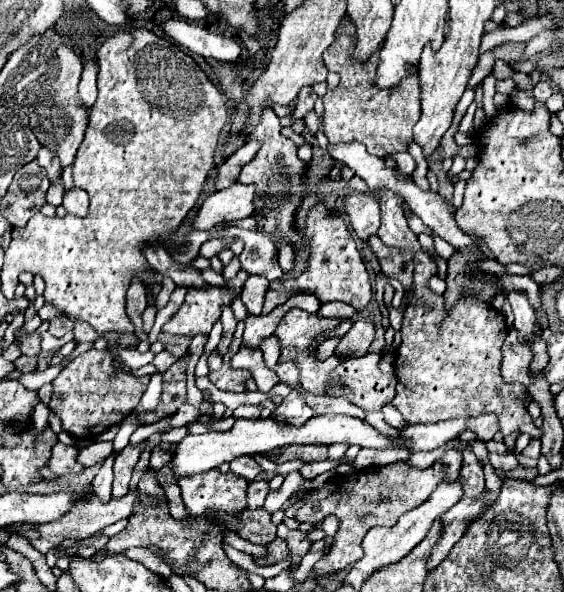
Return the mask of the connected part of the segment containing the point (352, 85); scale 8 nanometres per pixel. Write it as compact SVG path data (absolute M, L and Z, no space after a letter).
M345 16L335 32L335 42L325 50L325 54L331 50L331 57L325 57L323 54L325 68L327 68L326 62L328 61L331 70L341 76L339 86L335 90L329 90L323 96L325 136L333 144L353 142L353 140L361 142L361 144L365 144L367 152L377 158L383 158L383 156L395 154L395 152L407 152L409 142L413 140L411 130L419 120L419 104L421 104L419 102L421 100L419 74L411 72L393 90L379 90L373 84L379 52L375 56L371 56L369 62L353 62L349 56L349 52L355 44L352 27L352 22Z

